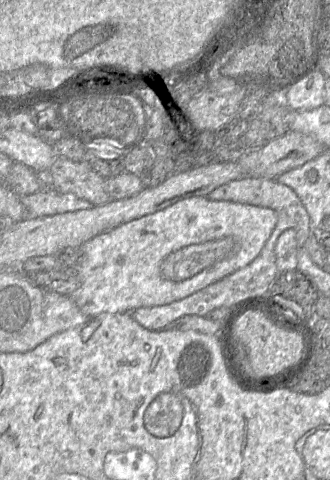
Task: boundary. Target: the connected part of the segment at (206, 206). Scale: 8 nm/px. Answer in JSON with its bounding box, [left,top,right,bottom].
[69,197,277,317]

